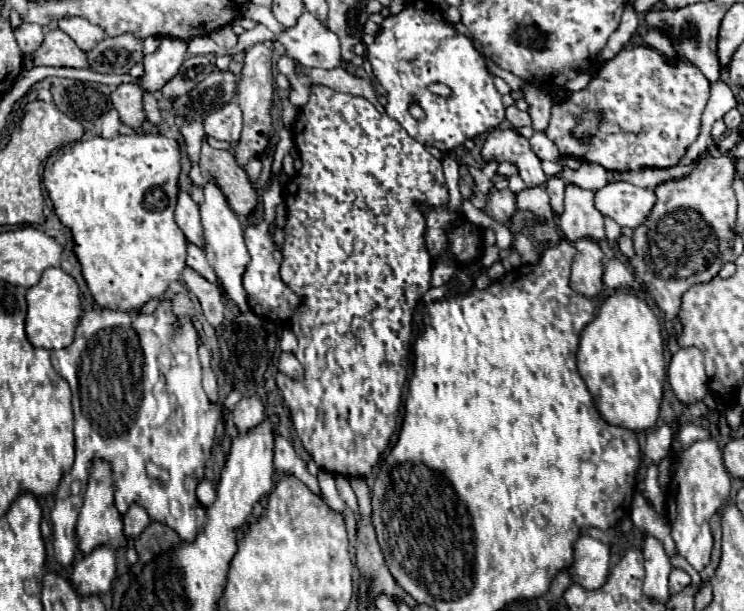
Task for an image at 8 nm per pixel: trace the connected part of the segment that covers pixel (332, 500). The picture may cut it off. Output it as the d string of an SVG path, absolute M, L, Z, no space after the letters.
M321 469L317 477L325 477L323 481L319 481L319 489L321 489L321 495L325 497L327 505L329 505L333 511L341 513L341 511L345 509L345 501L339 497L339 493L337 493L337 489L335 489L333 473L329 473L329 471L323 471L323 469Z

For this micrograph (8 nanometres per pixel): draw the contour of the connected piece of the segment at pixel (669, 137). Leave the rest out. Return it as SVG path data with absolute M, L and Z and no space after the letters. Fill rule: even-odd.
M653 47L621 49L607 61L589 85L553 105L545 135L565 157L599 163L609 171L637 171L643 167L671 167L685 155L701 129L701 113L709 101L709 81L689 61L671 61ZM599 111L599 133L587 143L573 139L571 131L581 113Z

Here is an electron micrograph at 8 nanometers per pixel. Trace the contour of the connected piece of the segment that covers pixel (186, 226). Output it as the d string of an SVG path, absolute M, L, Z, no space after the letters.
M179 187L179 195L177 195L175 221L181 227L181 231L185 233L185 237L187 237L189 243L193 243L197 247L205 247L203 227L201 227L201 219L199 219L199 205L181 187Z

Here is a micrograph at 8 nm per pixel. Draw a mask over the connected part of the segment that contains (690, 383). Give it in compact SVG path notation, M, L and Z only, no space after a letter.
M695 347L679 349L669 363L667 379L681 403L691 405L701 401L707 395L707 375L701 351Z

